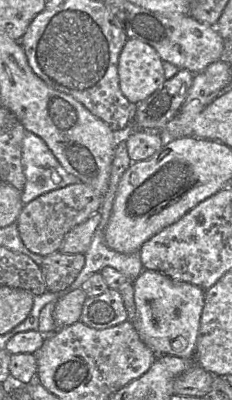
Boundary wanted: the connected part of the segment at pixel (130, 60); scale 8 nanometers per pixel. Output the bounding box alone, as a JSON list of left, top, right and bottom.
[118,39,164,105]

